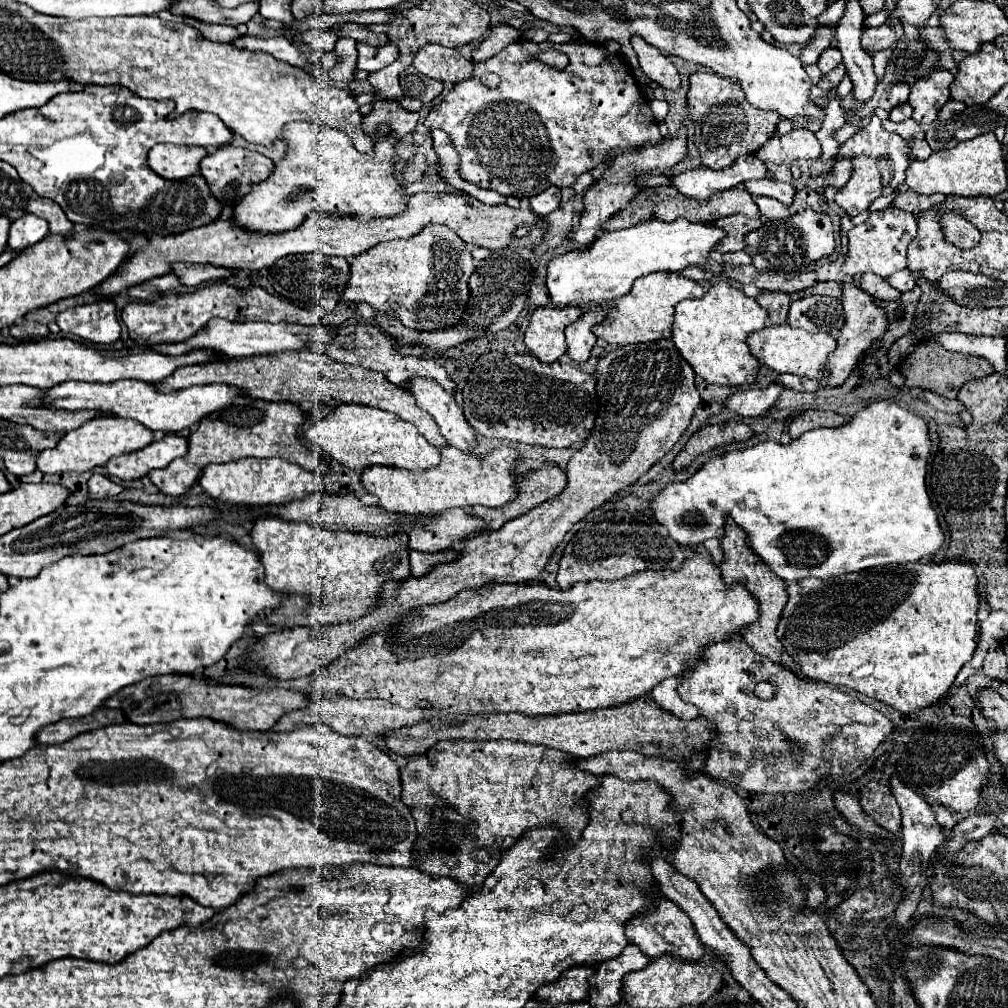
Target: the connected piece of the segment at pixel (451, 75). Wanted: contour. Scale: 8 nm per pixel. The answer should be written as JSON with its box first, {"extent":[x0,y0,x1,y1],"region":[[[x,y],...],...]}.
{"extent":[413,43,471,83],"region":[[[431,43],[417,51],[413,67],[431,79],[449,83],[459,83],[471,75],[471,63],[465,57],[461,57],[457,49]]]}

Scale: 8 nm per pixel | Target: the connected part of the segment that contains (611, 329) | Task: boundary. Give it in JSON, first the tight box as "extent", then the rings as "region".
{"extent":[593,273,705,345],"region":[[[649,273],[635,279],[631,291],[613,301],[601,323],[593,327],[593,333],[607,343],[627,345],[627,343],[647,343],[655,339],[665,339],[671,335],[673,307],[683,299],[697,299],[705,291],[697,281],[681,277],[677,273]]]}

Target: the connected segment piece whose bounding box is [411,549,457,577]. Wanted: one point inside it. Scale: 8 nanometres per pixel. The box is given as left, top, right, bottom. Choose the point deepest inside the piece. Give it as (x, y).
(421, 562)

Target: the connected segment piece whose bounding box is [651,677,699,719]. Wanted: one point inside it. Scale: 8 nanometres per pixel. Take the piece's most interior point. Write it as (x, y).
(665, 695)

